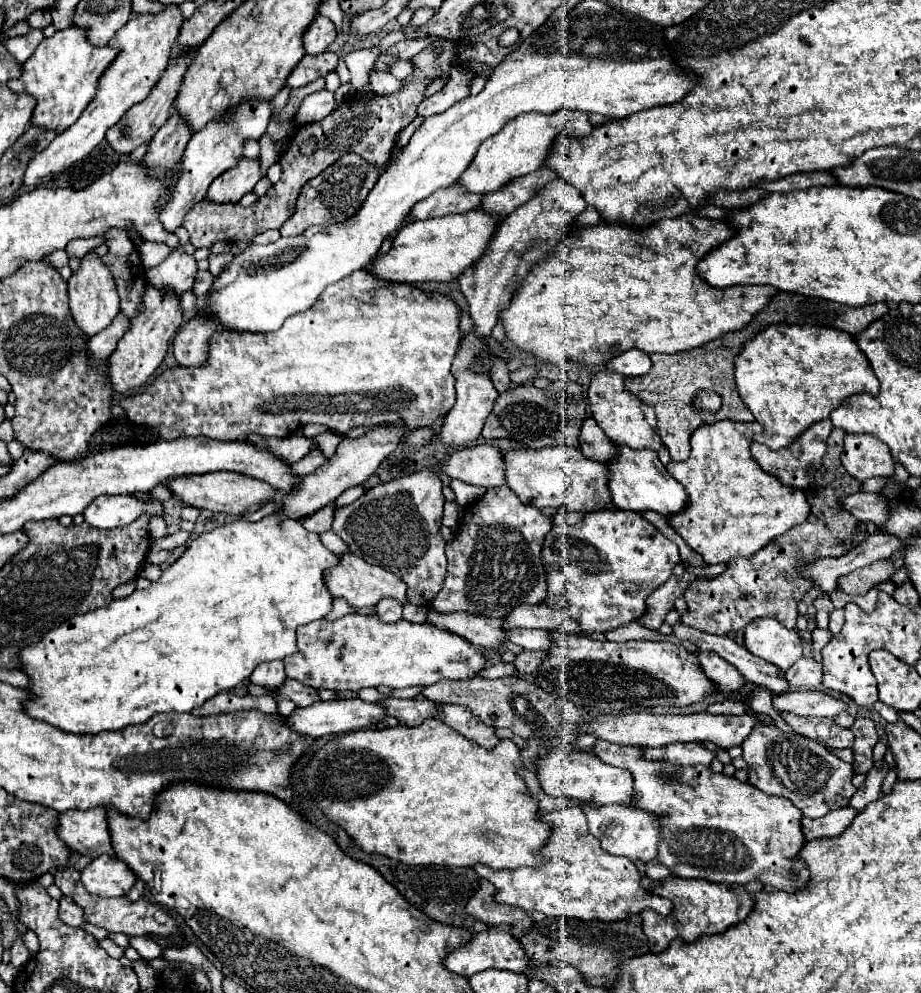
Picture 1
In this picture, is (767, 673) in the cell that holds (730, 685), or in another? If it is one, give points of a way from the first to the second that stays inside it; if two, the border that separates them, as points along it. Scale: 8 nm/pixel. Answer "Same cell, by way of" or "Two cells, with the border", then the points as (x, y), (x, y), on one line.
Two cells, with the border (698, 651), (716, 652), (719, 656), (733, 664), (735, 668), (738, 668), (746, 680)

